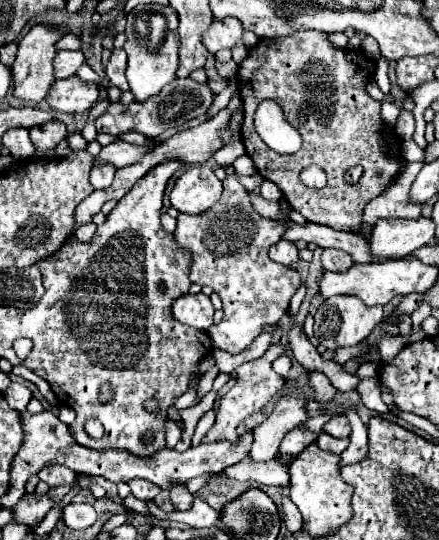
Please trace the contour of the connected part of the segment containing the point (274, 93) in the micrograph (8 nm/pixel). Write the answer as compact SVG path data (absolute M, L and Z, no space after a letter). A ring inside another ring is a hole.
M307 30L307 32L301 32L301 34L295 34L295 36L285 36L285 38L277 38L277 40L261 40L253 52L249 52L247 60L239 66L239 94L243 98L243 126L241 126L241 138L243 138L243 144L245 144L245 150L247 154L253 158L259 174L265 178L265 180L271 180L279 186L279 190L285 194L285 198L289 200L289 204L301 212L305 216L307 222L317 222L317 224L325 224L329 228L337 228L337 230L345 230L345 232L357 232L363 224L363 208L365 204L379 196L389 184L393 184L395 180L395 174L399 172L399 166L401 166L401 158L399 158L399 152L397 148L391 144L391 128L385 130L383 122L381 122L381 102L373 100L367 96L365 92L365 82L367 78L373 76L373 70L375 70L375 64L369 62L367 58L363 58L361 54L355 54L355 52L347 52L347 50L339 50L339 48L333 48L327 40L325 40L325 34L321 32L315 32L315 30ZM263 100L275 100L287 122L299 130L299 134L303 136L303 146L299 152L295 154L277 154L273 150L267 148L267 144L259 138L259 134L255 132L255 124L253 124L253 116L255 116L255 110L259 106L259 102ZM305 108L309 120L305 124L299 122L299 110ZM307 166L319 166L325 174L327 174L327 186L325 188L319 188L311 194L311 188L307 188L301 180L299 180L299 174L303 172L303 168ZM353 166L363 166L363 176L359 182L351 184L345 180L345 174L349 168Z

